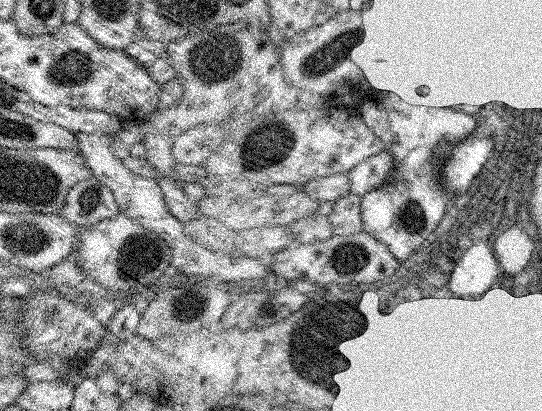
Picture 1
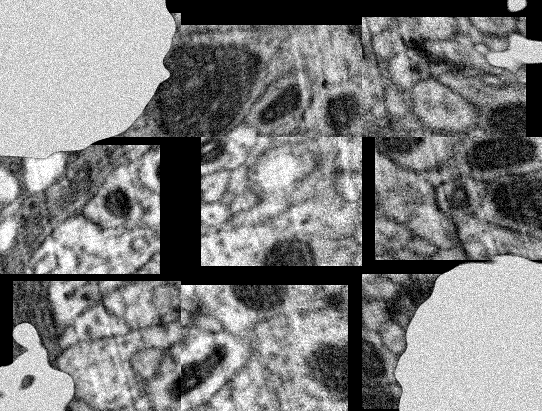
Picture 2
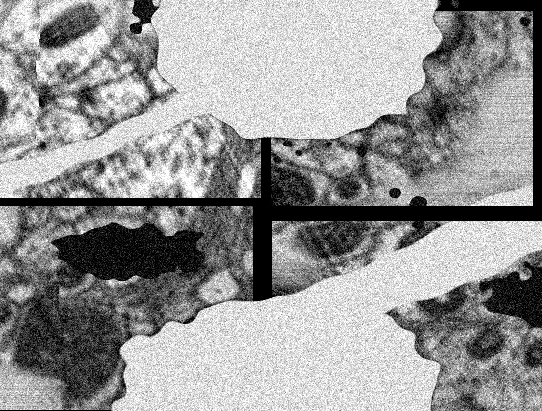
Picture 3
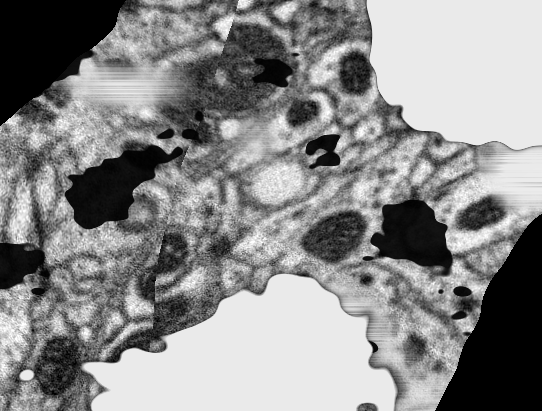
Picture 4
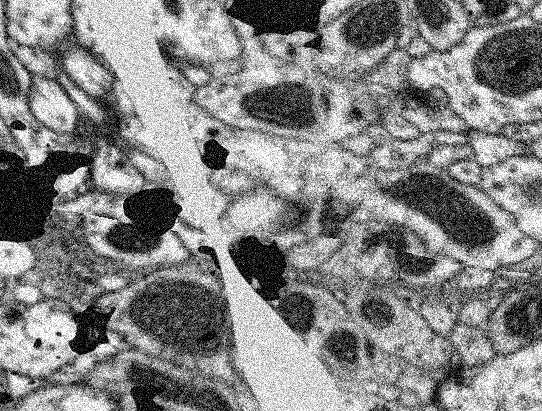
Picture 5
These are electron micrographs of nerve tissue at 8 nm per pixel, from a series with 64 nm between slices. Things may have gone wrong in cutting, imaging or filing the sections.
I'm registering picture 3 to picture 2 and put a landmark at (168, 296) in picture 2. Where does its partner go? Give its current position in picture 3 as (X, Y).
(96, 113)

